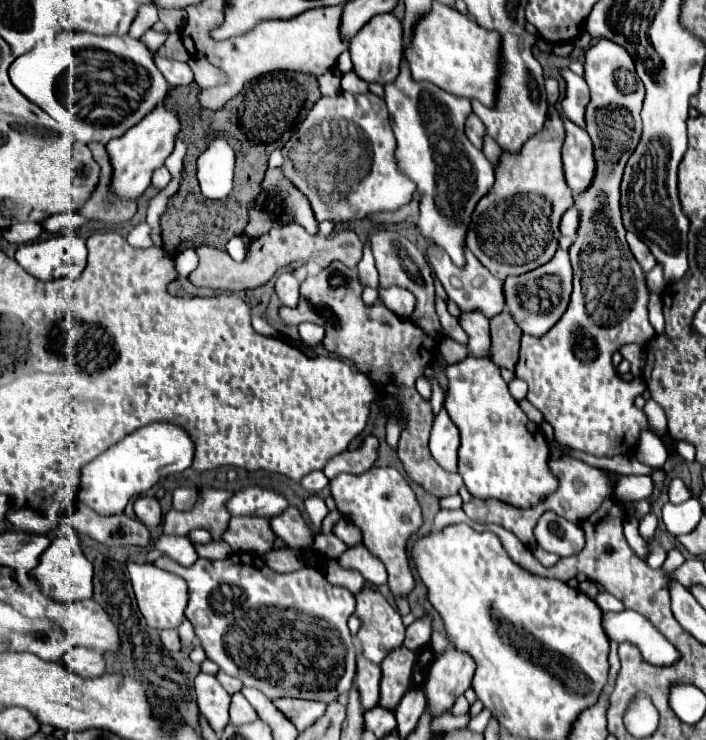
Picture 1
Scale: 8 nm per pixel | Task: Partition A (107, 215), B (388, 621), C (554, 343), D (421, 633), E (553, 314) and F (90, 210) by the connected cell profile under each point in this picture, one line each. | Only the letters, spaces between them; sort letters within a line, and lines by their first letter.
A F
B
C
D
E

